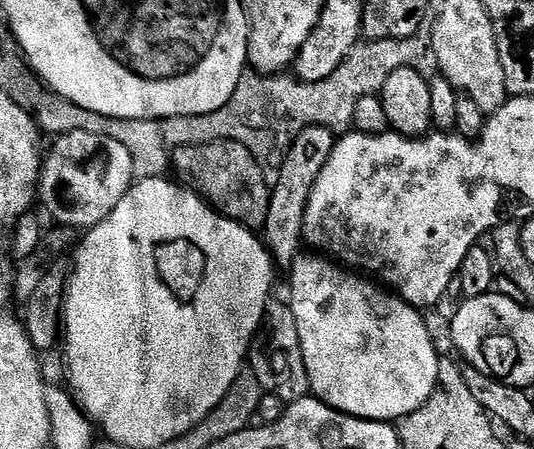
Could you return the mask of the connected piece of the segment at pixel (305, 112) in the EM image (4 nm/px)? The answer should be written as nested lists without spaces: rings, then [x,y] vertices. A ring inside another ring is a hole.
[[[418,34],[411,35],[409,38],[376,39],[358,43],[351,50],[350,56],[324,81],[309,83],[289,74],[264,75],[255,70],[246,70],[238,81],[233,96],[215,112],[223,114],[223,110],[235,110],[235,106],[239,106],[239,138],[234,142],[245,146],[260,164],[278,163],[282,161],[287,149],[292,146],[293,140],[305,128],[312,126],[309,122],[303,122],[303,118],[331,118],[331,114],[343,114],[343,122],[326,122],[324,126],[336,134],[346,133],[354,125],[357,103],[363,96],[382,93],[389,76],[395,69],[400,66],[416,65],[420,63],[419,60],[425,59],[427,54],[430,55],[431,42],[424,36]],[[315,86],[319,86],[319,114],[315,114]]]

